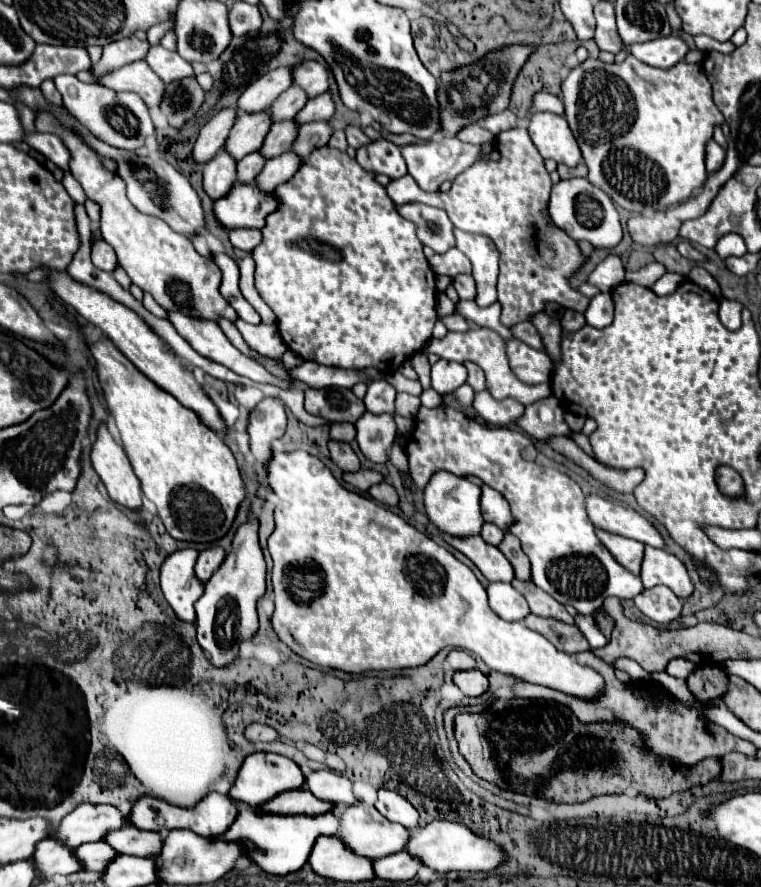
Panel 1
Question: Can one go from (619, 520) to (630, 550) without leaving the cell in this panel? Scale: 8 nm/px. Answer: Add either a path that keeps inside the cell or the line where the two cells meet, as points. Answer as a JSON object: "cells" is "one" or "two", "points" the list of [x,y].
{"cells":"two","points":[[596,529],[603,529],[625,538],[632,538],[645,545]]}

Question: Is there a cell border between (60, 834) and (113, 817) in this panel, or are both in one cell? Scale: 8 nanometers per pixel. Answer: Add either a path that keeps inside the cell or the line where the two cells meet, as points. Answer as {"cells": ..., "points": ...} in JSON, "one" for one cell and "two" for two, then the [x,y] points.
{"cells":"one","points":[[87,825]]}

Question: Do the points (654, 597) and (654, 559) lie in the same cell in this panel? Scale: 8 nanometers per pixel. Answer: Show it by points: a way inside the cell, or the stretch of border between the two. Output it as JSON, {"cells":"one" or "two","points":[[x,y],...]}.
{"cells":"two","points":[[646,589],[654,588],[658,585],[665,585],[667,586],[667,588],[670,588],[675,593],[675,596],[684,599]]}

